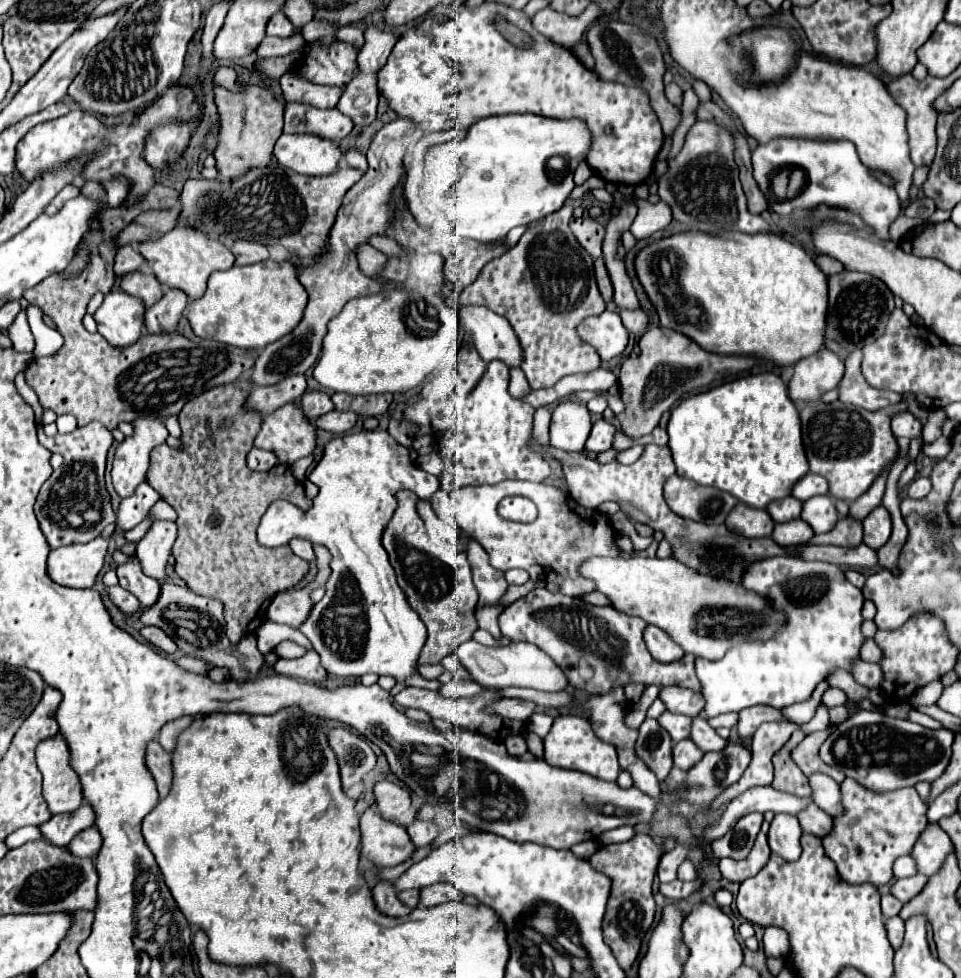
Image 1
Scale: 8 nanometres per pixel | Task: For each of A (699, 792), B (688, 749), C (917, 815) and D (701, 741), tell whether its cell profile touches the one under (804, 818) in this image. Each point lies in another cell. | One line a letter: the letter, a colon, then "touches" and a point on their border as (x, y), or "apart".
A: apart
B: apart
C: touches (830, 829)
D: apart

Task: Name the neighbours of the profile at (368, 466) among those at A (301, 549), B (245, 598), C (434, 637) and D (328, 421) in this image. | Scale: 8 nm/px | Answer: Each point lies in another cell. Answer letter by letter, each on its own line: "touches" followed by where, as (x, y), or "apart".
A: touches (301, 538)
B: touches (266, 511)
C: touches (394, 571)
D: touches (344, 433)

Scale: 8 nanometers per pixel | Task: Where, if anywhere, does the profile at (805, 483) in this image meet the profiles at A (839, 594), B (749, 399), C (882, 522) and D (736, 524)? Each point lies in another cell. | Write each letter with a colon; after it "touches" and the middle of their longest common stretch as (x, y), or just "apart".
A: apart
B: touches (796, 482)
C: apart
D: apart

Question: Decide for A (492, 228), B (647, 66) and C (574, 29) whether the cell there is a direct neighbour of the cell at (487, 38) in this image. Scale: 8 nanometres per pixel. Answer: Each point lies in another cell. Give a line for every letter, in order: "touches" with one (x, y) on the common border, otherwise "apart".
A: touches (544, 116)
B: touches (639, 89)
C: touches (548, 38)

